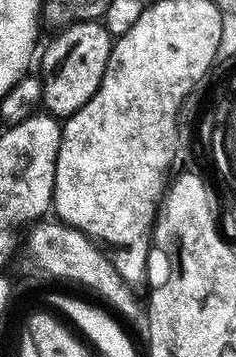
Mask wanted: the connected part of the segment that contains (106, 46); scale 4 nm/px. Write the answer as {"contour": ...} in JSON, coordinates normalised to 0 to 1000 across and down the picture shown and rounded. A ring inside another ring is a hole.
{"contour":[[[356,59],[288,70],[237,95],[242,104],[191,137],[174,160],[174,280],[186,303],[246,333],[292,328],[403,255],[419,255],[419,232],[436,232],[436,199],[453,199],[453,165],[479,140],[483,106],[462,101],[428,59]]]}

